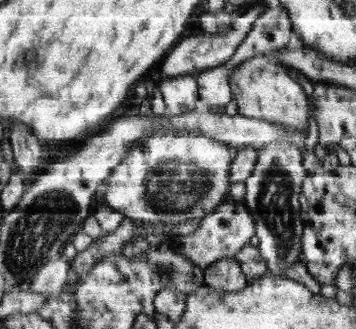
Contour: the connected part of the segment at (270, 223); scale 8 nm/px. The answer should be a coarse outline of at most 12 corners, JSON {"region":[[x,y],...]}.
{"region":[[301,148],[257,150],[247,212],[271,276],[301,256]]}

